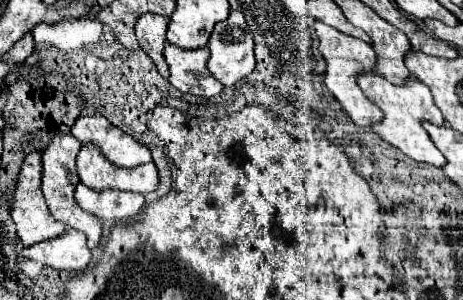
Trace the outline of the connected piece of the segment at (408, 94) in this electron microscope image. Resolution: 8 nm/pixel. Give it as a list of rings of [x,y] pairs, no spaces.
[[[377,73],[359,75],[357,81],[359,81],[363,93],[367,95],[367,99],[373,101],[385,113],[385,119],[379,125],[373,125],[373,131],[383,141],[387,141],[389,145],[397,147],[399,151],[403,151],[407,157],[411,157],[415,161],[423,161],[423,163],[429,163],[433,167],[443,167],[445,165],[445,157],[433,145],[429,133],[423,129],[425,121],[435,123],[435,125],[445,125],[445,119],[443,119],[439,107],[435,105],[433,95],[431,95],[427,85],[423,85],[417,79],[407,79],[407,83],[403,87],[395,87],[387,79],[379,77]]]

